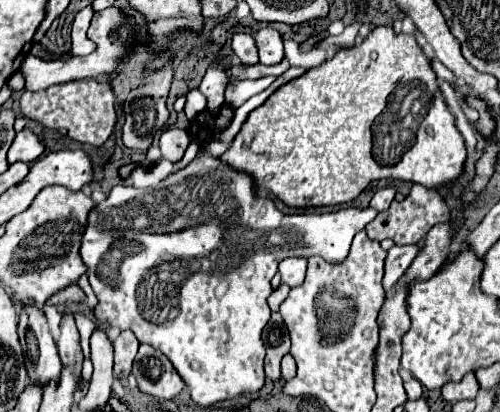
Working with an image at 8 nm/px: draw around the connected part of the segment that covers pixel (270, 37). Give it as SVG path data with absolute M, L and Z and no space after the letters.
M263 27L253 35L253 39L257 43L259 61L263 65L275 65L283 59L283 39L275 29Z

